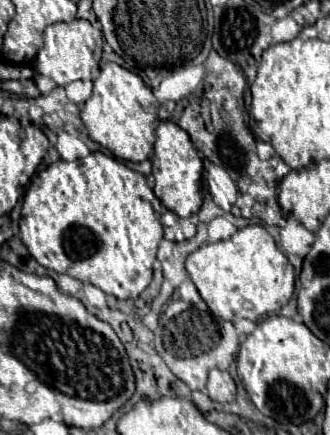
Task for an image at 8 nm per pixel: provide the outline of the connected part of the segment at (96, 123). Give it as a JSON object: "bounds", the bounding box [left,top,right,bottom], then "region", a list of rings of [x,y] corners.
{"bounds":[81,63,159,161],"region":[[[107,63],[95,79],[93,95],[81,109],[81,121],[87,127],[89,137],[101,147],[109,149],[117,159],[123,161],[145,161],[149,159],[155,143],[155,127],[159,123],[157,99],[143,79],[117,63]]]}

